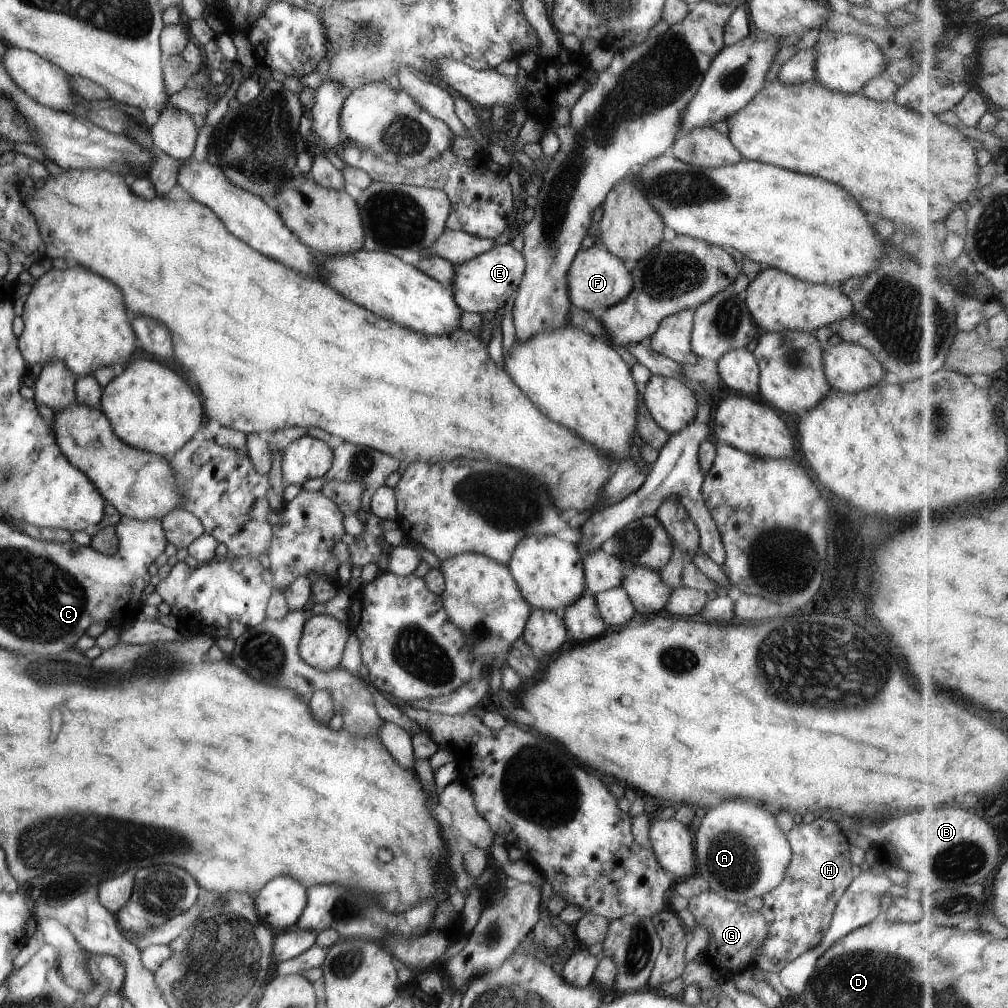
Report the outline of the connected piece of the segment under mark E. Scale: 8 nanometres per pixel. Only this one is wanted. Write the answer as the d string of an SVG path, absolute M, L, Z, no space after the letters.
M512 244L496 245L493 249L472 257L470 260L454 267L454 278L450 284L456 304L462 311L484 315L486 312L496 312L512 299L512 292L518 288L525 271L524 255Z

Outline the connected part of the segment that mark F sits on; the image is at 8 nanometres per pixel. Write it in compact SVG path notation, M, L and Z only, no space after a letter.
M595 243L586 250L579 250L567 270L567 285L571 303L588 313L599 313L610 308L633 289L634 281L631 272L624 267L624 261L608 249Z

